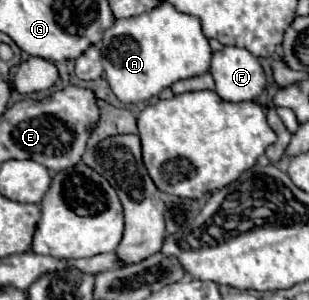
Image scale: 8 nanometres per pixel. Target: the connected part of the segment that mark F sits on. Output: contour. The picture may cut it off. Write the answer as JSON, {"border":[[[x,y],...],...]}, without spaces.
{"border":[[[224,47],[212,55],[210,73],[216,81],[216,93],[224,101],[256,101],[266,87],[260,61],[242,47]]]}

